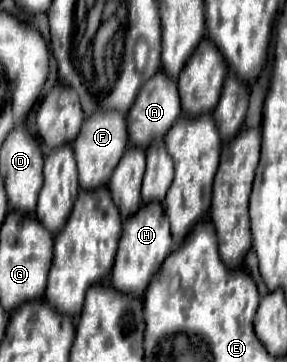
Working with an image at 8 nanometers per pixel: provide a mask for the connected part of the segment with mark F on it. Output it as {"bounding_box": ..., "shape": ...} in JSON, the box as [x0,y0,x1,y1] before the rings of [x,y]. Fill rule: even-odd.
{"bounding_box":[72,109,128,189],"shape":[[[98,109],[92,117],[88,117],[82,125],[82,131],[78,135],[78,139],[72,143],[74,155],[76,155],[76,163],[78,163],[78,177],[80,177],[80,189],[98,189],[98,187],[106,187],[114,167],[118,165],[120,157],[124,155],[128,147],[128,133],[126,133],[126,121],[124,115],[116,113],[116,111],[102,111]]]}

